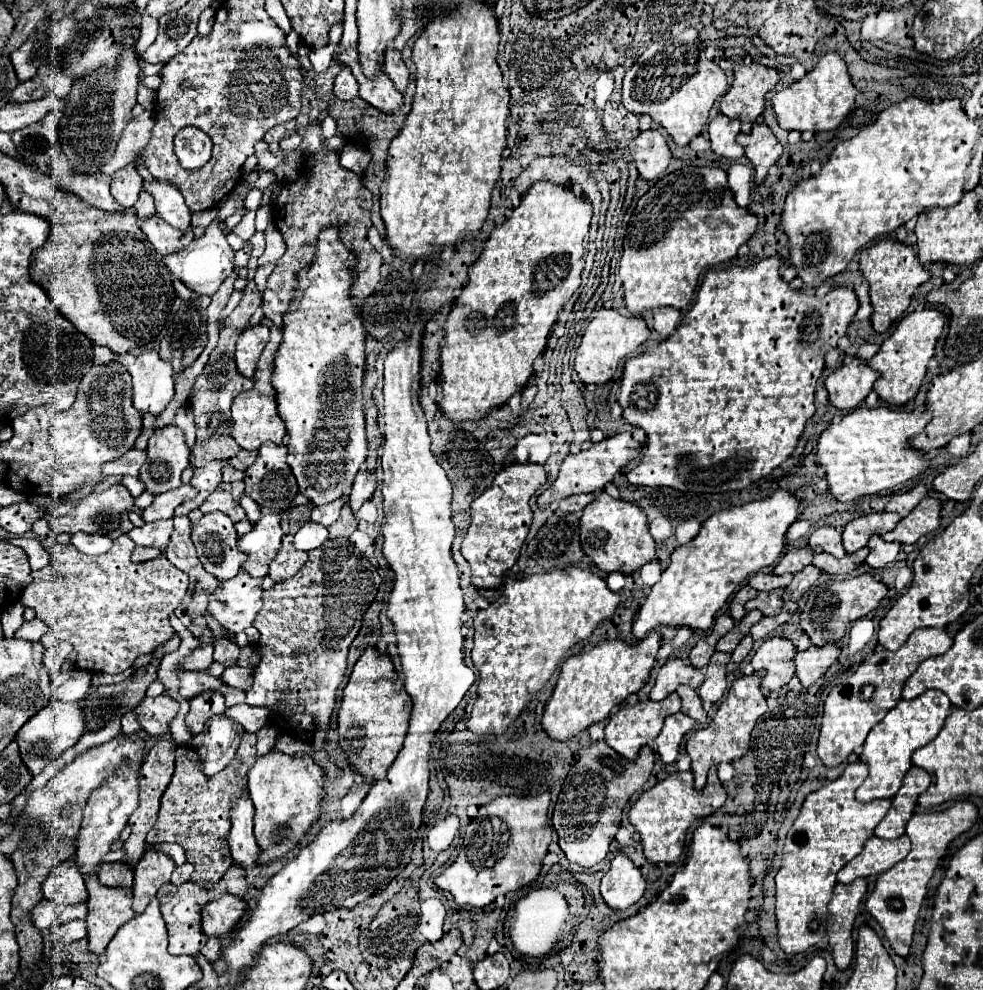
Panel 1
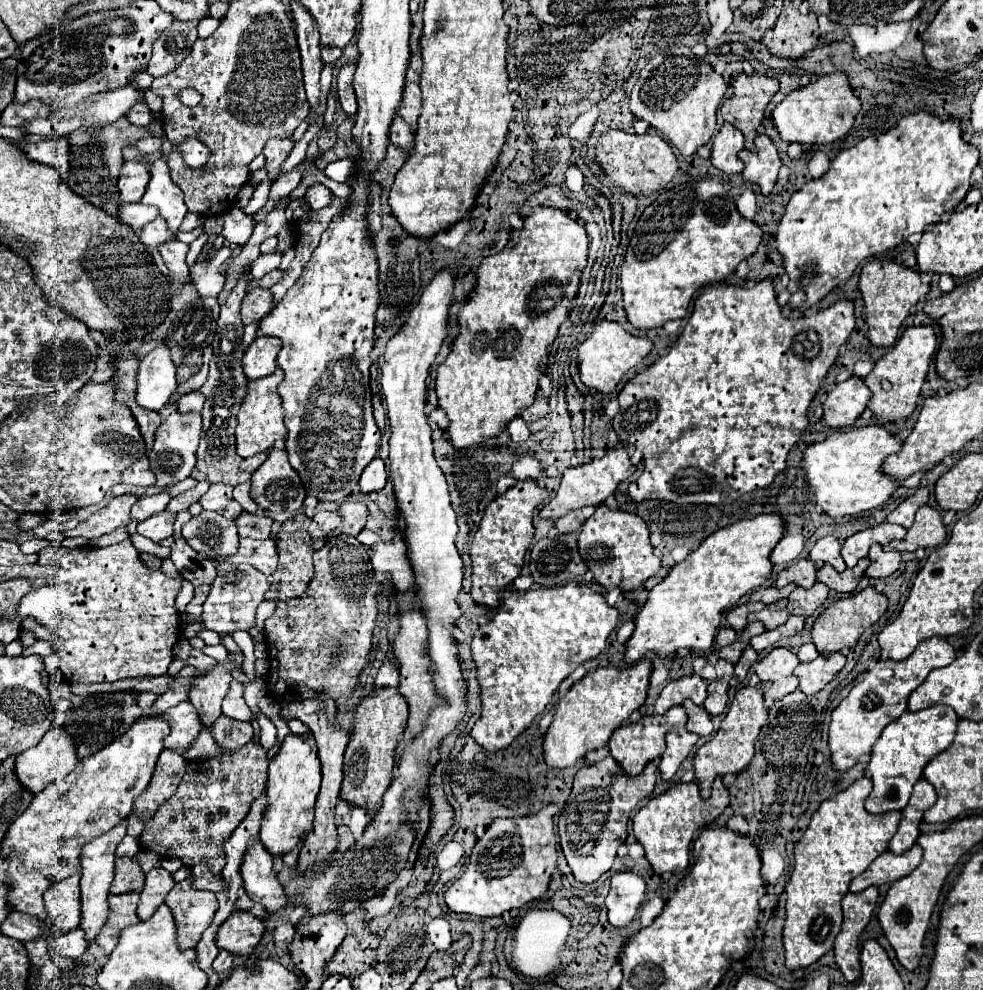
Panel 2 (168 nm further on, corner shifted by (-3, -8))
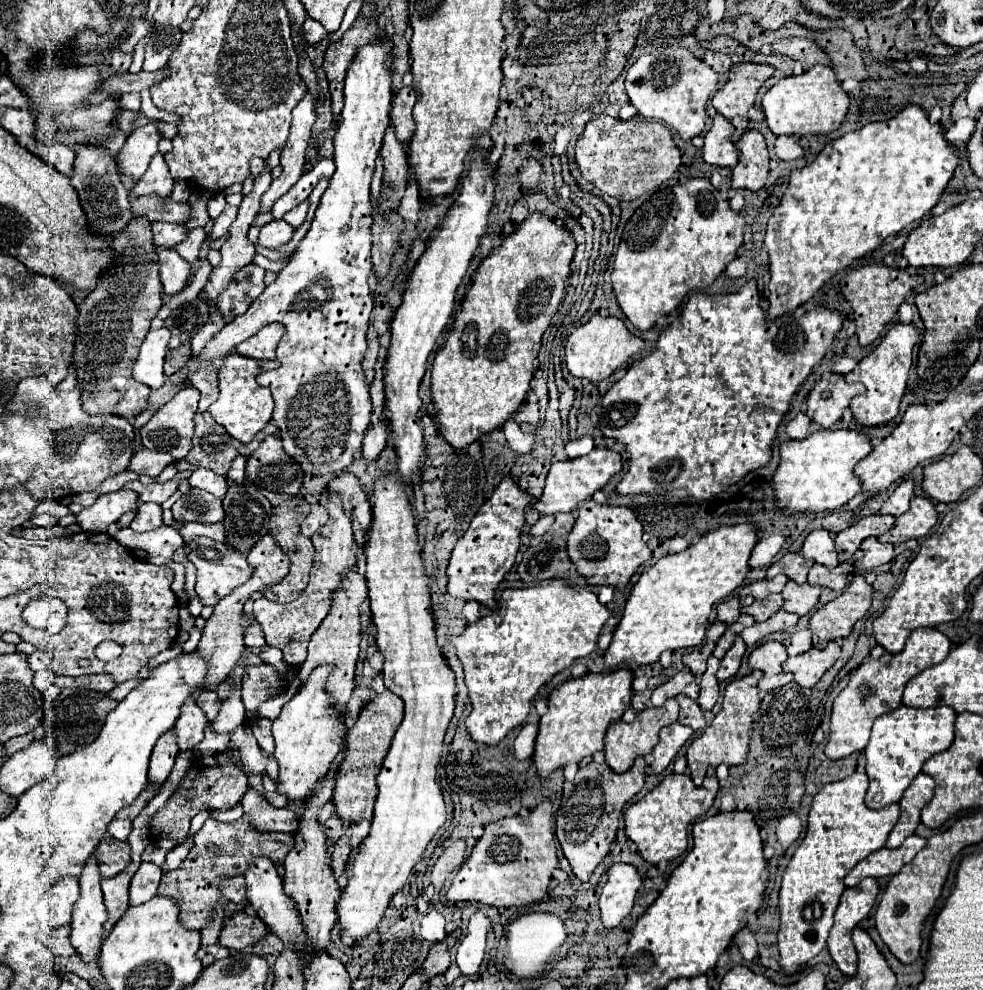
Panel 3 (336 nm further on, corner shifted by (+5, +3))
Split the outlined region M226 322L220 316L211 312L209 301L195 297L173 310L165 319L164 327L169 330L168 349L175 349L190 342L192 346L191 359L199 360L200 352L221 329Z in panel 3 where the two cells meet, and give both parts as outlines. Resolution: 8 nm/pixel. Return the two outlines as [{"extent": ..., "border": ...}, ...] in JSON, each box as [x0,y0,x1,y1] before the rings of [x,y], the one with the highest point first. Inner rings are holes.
[{"extent":[164,296,210,349],"border":[[[199,296],[173,310],[164,323],[170,333],[168,349],[175,349],[184,342],[190,342],[193,335],[207,324],[210,313],[209,301],[203,301]]]},{"extent":[191,312,226,361],"border":[[[211,312],[210,319],[208,320],[207,324],[204,324],[202,328],[200,328],[191,338],[191,359],[196,361],[199,360],[202,349],[205,349],[205,346],[207,346],[210,340],[214,338],[214,336],[216,336],[216,334],[219,333],[219,331],[223,329],[225,325],[226,322],[224,322],[223,318],[214,314],[214,312]]]}]

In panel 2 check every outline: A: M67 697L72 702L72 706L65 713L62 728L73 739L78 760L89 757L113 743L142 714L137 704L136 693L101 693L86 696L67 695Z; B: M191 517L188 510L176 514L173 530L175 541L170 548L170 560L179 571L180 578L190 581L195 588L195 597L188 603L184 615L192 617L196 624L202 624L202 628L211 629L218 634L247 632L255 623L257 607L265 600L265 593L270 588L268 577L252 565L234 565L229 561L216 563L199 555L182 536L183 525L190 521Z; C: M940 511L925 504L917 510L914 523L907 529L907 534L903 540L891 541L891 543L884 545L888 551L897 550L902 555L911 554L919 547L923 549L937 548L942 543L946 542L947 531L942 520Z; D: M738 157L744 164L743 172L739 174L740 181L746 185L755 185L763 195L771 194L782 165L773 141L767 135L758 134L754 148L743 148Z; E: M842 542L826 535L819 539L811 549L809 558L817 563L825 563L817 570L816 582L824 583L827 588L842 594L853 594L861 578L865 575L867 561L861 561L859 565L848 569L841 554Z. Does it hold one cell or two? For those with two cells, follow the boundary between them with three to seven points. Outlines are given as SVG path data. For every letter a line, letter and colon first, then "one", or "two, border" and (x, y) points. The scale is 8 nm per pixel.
A: one
B: two, border (217, 563), (215, 565), (216, 574), (202, 602), (200, 614), (202, 623)
C: one
D: one
E: two, border (825, 564), (828, 564), (837, 571), (841, 571), (845, 567)

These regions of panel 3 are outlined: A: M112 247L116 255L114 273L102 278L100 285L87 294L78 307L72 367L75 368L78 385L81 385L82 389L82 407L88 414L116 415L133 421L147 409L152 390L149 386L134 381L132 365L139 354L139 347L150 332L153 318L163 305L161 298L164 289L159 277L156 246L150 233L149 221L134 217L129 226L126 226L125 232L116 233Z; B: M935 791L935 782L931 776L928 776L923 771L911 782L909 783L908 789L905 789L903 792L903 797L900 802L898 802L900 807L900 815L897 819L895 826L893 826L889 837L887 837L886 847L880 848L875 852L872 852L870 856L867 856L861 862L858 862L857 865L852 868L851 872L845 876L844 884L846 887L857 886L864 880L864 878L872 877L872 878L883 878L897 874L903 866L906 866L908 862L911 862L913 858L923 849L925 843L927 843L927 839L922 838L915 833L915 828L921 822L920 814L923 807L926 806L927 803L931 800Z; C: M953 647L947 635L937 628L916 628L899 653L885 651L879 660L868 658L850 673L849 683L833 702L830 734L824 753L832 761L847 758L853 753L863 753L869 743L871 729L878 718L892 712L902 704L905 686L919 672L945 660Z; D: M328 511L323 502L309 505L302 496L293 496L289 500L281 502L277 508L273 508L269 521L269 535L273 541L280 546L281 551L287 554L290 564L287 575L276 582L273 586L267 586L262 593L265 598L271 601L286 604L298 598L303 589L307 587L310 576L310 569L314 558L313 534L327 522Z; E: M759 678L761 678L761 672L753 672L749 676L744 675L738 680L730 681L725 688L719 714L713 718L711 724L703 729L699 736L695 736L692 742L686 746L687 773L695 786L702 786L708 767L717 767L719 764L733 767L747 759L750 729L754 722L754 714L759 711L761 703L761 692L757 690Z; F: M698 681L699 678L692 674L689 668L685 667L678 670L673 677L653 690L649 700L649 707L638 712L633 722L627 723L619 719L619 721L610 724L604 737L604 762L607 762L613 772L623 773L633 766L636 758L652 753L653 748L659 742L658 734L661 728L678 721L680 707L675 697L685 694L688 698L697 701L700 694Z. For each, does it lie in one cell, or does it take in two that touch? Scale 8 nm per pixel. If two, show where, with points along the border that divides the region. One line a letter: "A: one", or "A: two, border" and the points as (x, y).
A: one
B: two, border (913, 834), (911, 833), (894, 848), (885, 847)
C: one
D: two, border (310, 505), (300, 524), (300, 531), (309, 539)
E: one
F: two, border (674, 698), (669, 697), (659, 706), (649, 706)

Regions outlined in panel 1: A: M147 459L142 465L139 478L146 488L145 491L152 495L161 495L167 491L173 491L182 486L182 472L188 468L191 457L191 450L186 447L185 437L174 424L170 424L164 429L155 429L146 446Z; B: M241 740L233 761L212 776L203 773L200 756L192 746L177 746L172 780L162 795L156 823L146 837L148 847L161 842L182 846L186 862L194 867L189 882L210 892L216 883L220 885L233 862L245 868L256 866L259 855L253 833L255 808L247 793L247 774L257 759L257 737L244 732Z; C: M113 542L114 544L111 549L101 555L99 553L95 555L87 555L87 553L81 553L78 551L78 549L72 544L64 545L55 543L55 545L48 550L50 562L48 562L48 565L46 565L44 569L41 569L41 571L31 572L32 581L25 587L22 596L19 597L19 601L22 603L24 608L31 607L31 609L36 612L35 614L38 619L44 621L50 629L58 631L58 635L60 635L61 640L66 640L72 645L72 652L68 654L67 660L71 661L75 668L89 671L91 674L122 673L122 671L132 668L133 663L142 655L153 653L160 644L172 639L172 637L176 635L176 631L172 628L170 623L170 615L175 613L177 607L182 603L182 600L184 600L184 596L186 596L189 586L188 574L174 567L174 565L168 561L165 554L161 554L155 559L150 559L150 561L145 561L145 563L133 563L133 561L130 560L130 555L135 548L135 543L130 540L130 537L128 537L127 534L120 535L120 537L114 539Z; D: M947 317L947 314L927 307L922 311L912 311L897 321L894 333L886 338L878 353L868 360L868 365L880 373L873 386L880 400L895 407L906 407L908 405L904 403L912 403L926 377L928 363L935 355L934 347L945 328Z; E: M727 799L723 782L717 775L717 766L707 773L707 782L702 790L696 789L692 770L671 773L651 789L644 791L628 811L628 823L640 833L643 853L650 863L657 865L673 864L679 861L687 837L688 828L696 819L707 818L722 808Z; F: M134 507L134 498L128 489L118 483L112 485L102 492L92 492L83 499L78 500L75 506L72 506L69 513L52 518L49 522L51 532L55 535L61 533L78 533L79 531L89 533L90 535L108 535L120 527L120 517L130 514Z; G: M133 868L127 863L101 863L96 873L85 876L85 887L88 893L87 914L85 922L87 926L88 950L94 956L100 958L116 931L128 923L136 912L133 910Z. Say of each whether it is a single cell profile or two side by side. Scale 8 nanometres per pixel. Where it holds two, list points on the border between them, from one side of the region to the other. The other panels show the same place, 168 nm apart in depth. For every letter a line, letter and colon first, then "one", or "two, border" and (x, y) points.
A: one
B: two, border (246, 790), (232, 800), (229, 808), (230, 826), (227, 841), (233, 861)
C: one
D: one
E: one
F: one
G: two, border (96, 873), (97, 880), (101, 884), (130, 888)

